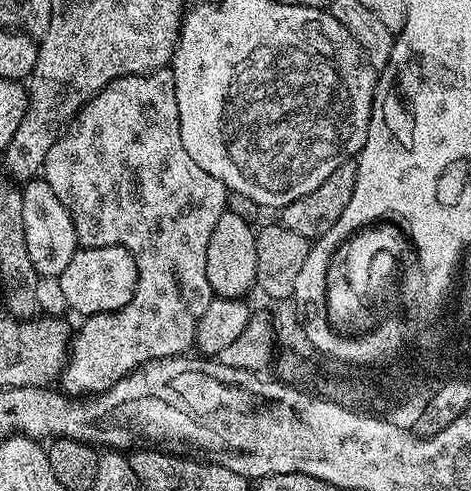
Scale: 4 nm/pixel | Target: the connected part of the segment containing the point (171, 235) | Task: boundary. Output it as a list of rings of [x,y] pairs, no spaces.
[[[171,69],[156,70],[153,74],[122,76],[110,84],[106,84],[91,100],[80,107],[75,118],[69,122],[67,130],[46,152],[42,176],[46,180],[46,184],[50,184],[54,196],[58,196],[58,200],[62,200],[62,204],[66,204],[66,212],[70,212],[70,216],[74,220],[76,240],[81,247],[121,246],[131,252],[134,256],[134,264],[138,268],[138,284],[130,304],[126,304],[121,310],[114,312],[89,314],[81,321],[84,323],[81,324],[80,331],[77,334],[75,331],[74,337],[71,339],[64,369],[60,372],[59,389],[69,398],[95,396],[110,389],[114,384],[118,384],[120,380],[127,377],[128,374],[134,373],[147,362],[187,355],[193,349],[196,341],[198,320],[202,316],[202,312],[206,312],[206,308],[212,303],[214,297],[210,282],[206,280],[206,244],[210,244],[210,232],[214,232],[214,224],[218,224],[218,216],[226,213],[230,191],[227,186],[222,184],[222,180],[214,180],[214,176],[210,176],[210,172],[198,168],[198,164],[194,164],[190,152],[186,152],[186,148],[182,144],[182,132],[178,120],[178,100],[174,96],[174,76]]]

